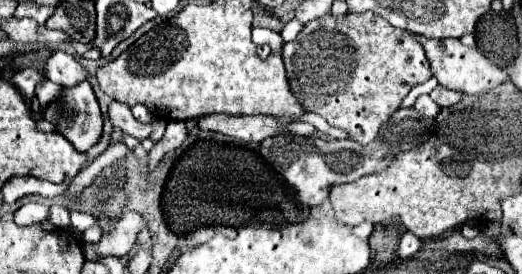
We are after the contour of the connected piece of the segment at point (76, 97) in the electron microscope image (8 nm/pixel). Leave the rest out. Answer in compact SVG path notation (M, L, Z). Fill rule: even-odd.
M78 82L76 86L64 86L62 96L50 102L44 110L44 120L54 124L54 132L62 134L78 152L86 152L94 146L102 134L102 114L98 108L98 100L88 82Z

